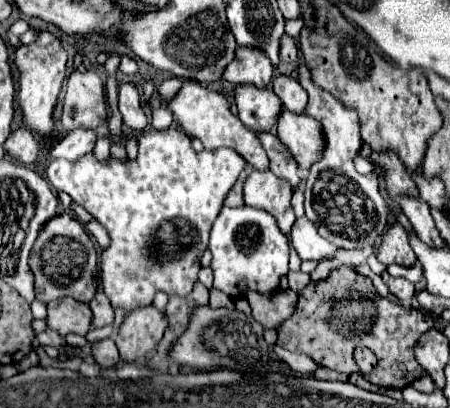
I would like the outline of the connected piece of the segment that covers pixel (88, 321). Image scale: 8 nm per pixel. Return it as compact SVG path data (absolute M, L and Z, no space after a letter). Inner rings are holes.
M70 297L60 301L50 301L46 323L50 329L58 331L62 337L68 333L86 335L92 325L92 311L86 303L80 303Z

